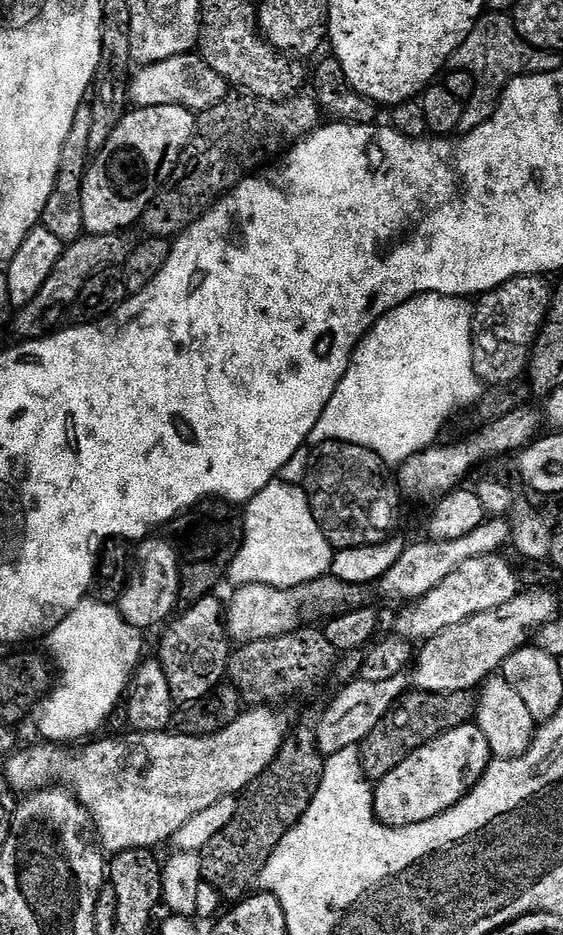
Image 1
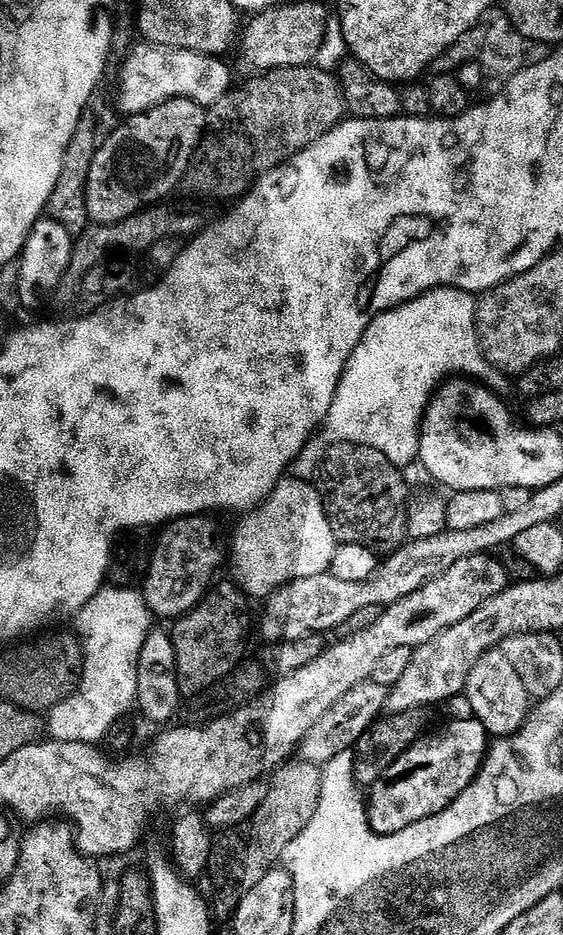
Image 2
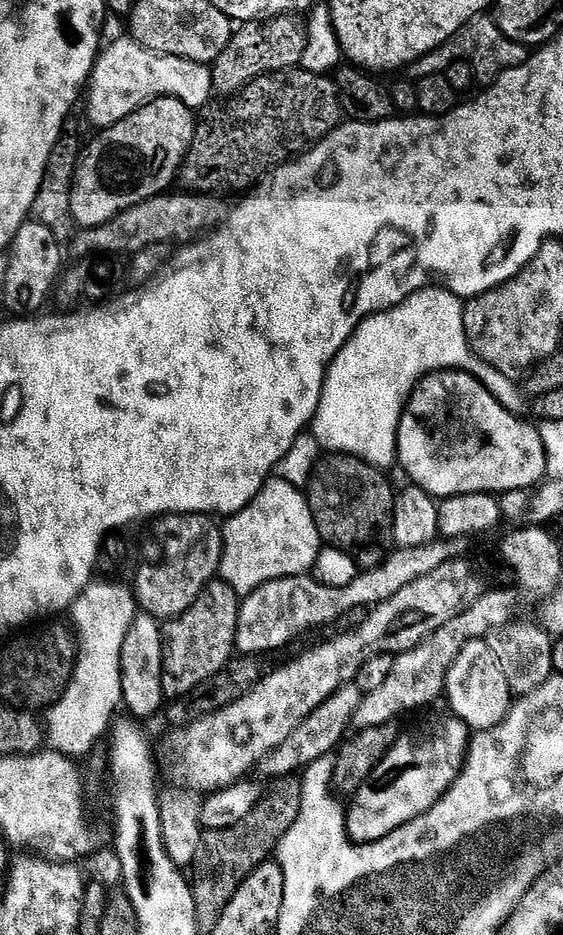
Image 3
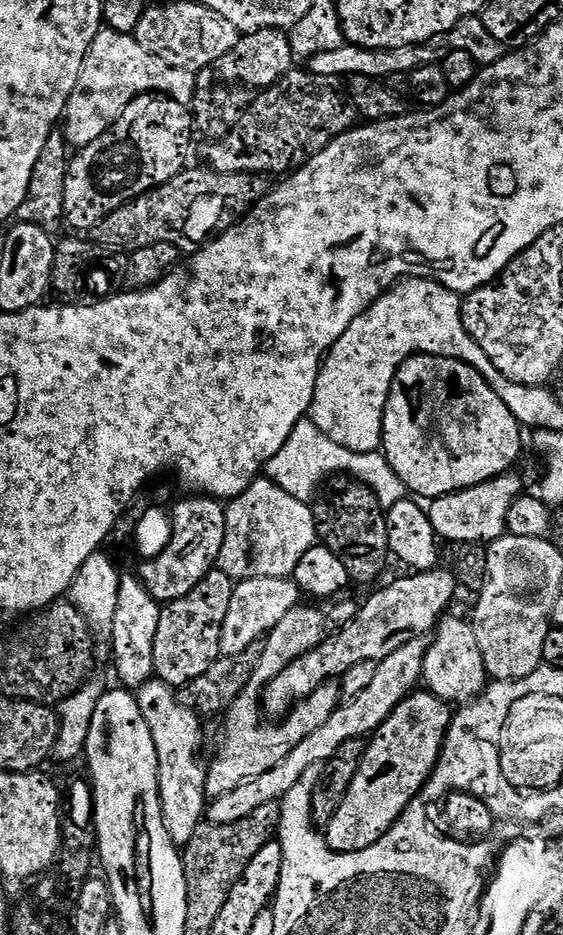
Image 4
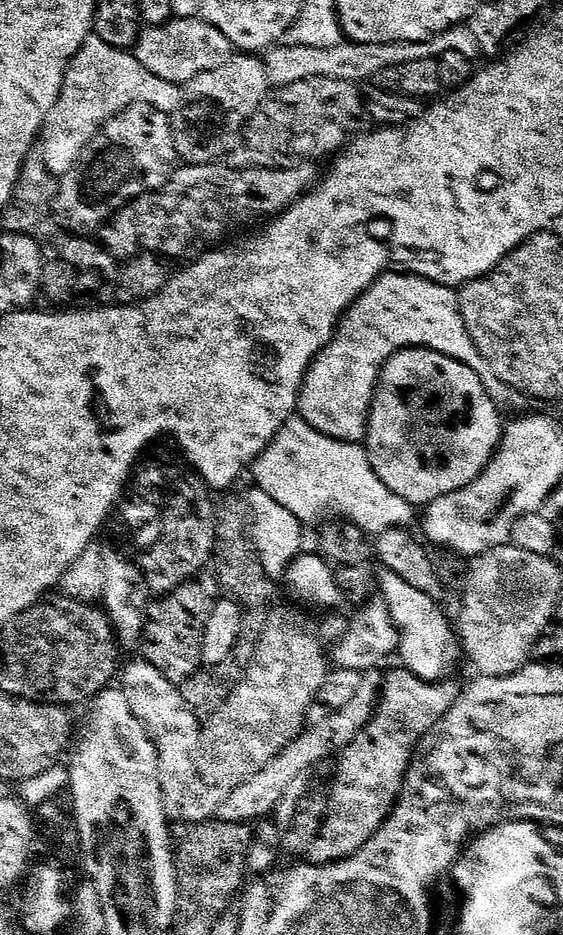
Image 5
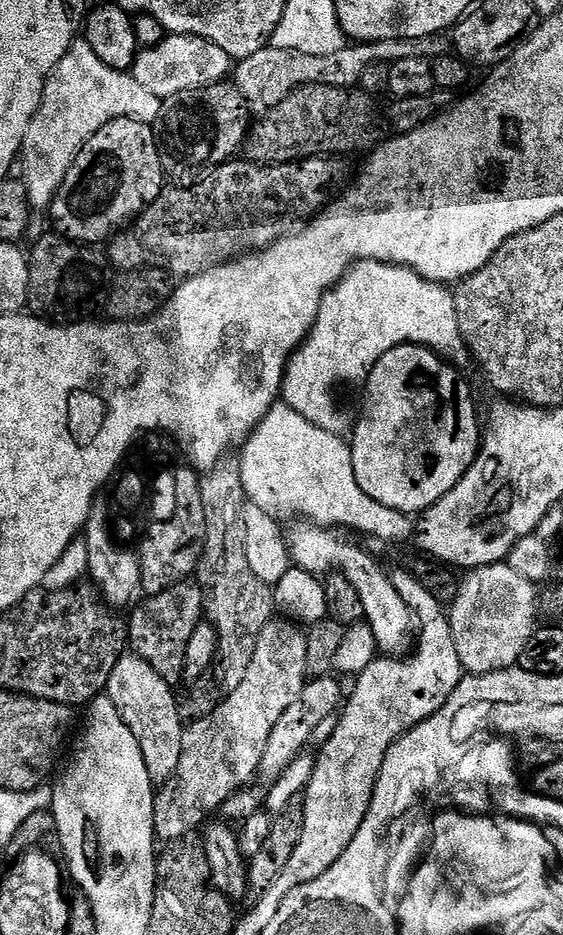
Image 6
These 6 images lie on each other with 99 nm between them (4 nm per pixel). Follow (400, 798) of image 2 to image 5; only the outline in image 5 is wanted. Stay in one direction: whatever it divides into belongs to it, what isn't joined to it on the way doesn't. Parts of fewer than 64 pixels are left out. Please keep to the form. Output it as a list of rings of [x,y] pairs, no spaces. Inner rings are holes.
[[[400,666],[397,667],[397,672],[392,672],[389,676],[385,675],[382,680],[382,687],[380,689],[379,703],[376,705],[376,713],[372,715],[372,720],[360,731],[354,738],[354,742],[350,742],[344,748],[344,751],[339,753],[338,761],[340,765],[337,766],[336,772],[334,768],[334,775],[330,780],[330,795],[328,798],[328,810],[324,818],[323,824],[320,826],[320,833],[318,838],[314,842],[314,846],[310,846],[308,851],[307,859],[313,864],[333,864],[336,860],[345,860],[347,856],[353,856],[359,848],[364,845],[368,839],[374,835],[380,828],[384,827],[384,821],[388,819],[392,809],[395,807],[396,802],[400,796],[401,788],[404,782],[404,776],[407,774],[408,768],[411,766],[411,762],[414,759],[414,753],[416,747],[420,744],[420,739],[427,737],[431,733],[432,729],[439,722],[439,720],[447,714],[447,711],[454,706],[454,702],[459,698],[461,685],[455,684],[452,678],[445,678],[439,682],[429,682],[418,678],[412,672],[409,672],[407,668]]]

